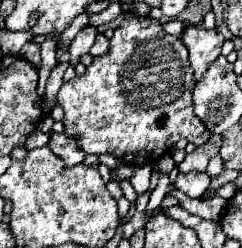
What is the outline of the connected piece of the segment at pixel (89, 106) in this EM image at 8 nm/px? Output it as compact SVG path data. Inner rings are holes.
M128 18L114 30L108 52L96 56L82 76L62 84L58 102L66 112L64 134L74 138L84 154L108 152L134 166L160 160L182 138L200 146L210 138L210 130L194 114L194 84L184 42L166 34L154 18Z

